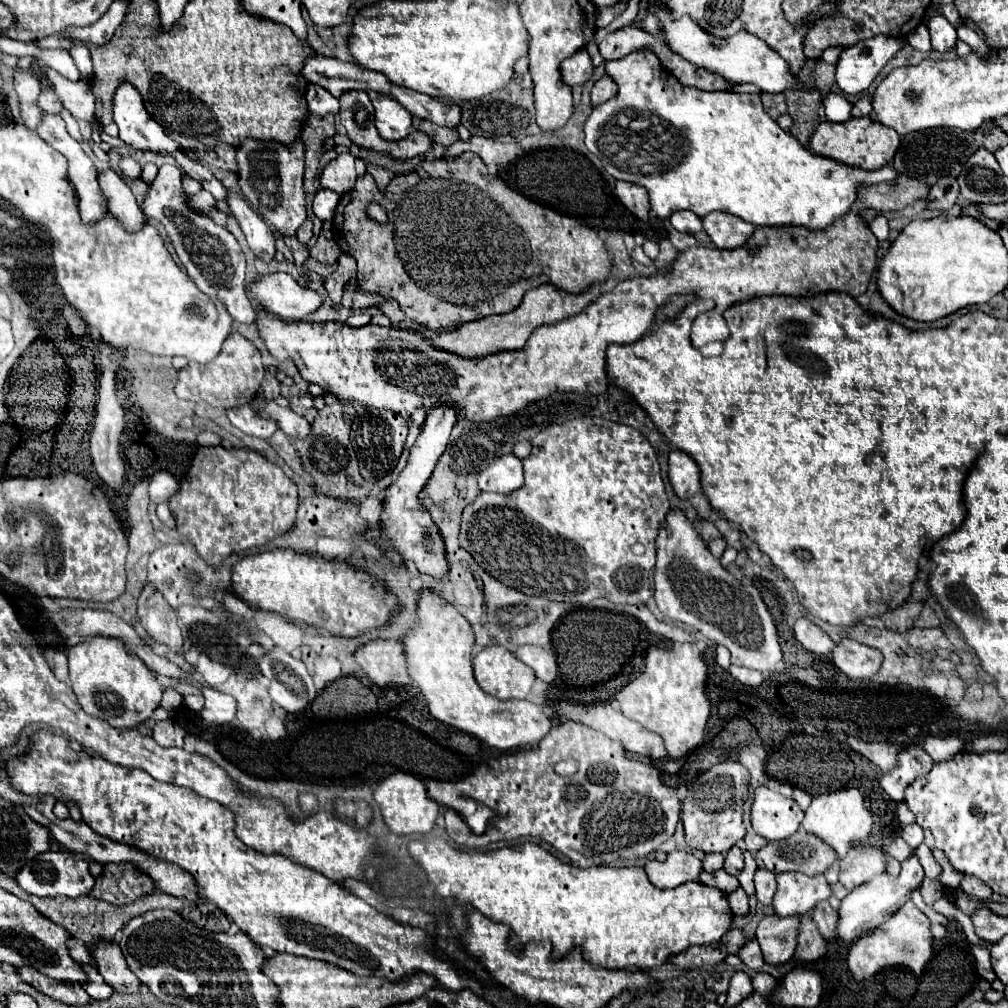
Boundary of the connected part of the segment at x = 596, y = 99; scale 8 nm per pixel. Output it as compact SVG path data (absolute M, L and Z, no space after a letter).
M604 74L600 80L596 80L592 88L592 104L602 104L604 100L610 100L616 92L618 92L616 82L608 74Z

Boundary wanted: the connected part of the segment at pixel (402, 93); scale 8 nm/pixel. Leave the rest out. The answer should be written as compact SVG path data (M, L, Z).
M320 54L314 58L308 58L308 64L304 64L302 68L302 76L312 84L326 88L336 98L350 90L380 92L386 96L390 94L400 104L404 104L404 98L408 98L406 88L394 86L386 76L380 76L378 72L368 72L356 64L340 62Z

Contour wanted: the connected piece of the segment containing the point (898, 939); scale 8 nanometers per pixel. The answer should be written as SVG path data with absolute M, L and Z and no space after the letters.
M906 902L890 920L880 924L874 932L858 938L848 954L848 968L856 982L868 980L882 968L900 966L910 970L912 974L920 976L926 964L934 958L934 938L930 932L930 920L924 916L922 910L914 906L914 902Z

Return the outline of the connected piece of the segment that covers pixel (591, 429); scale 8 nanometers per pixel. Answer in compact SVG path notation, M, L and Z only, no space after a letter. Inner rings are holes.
M573 418L562 423L554 423L548 426L544 432L540 432L532 440L534 448L532 454L524 460L524 476L526 484L508 494L480 494L472 504L464 508L462 514L462 530L460 530L460 544L474 556L474 560L492 576L496 576L500 582L504 582L510 588L516 588L528 596L540 596L548 600L558 600L558 602L582 602L582 600L594 600L594 598L606 598L616 604L646 604L654 596L654 564L656 564L656 532L660 524L664 522L664 516L670 508L668 504L668 494L664 490L662 482L662 472L660 472L660 462L650 446L650 442L632 426L616 424L610 420L602 418Z

